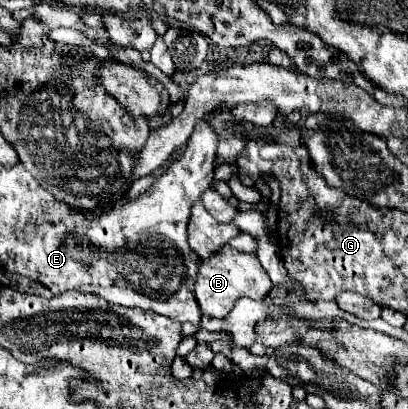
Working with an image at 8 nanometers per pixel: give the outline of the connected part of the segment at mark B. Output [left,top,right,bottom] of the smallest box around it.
[196,246,272,318]

